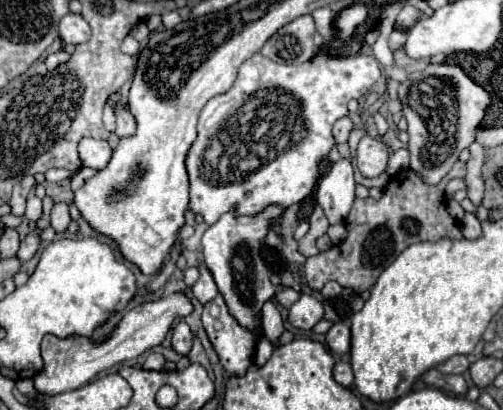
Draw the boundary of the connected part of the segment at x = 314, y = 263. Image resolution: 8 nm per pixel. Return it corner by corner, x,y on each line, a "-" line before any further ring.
457,160
451,172
437,184
427,186
421,182
421,178
409,170
409,176
405,172
397,174
395,190
385,188
383,196
379,200
363,198
355,200
353,208
349,212
349,218
345,222
347,226
347,238
343,244
333,246
327,252
319,252
317,256
309,256
305,260
305,280
309,288
321,290
327,280
337,280
341,286
353,288
357,294
363,290
369,290
379,274
411,244
415,242
437,242
439,238
461,238
461,228
457,220
449,216
445,206
445,186
453,178
465,176
465,162

